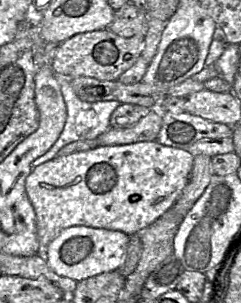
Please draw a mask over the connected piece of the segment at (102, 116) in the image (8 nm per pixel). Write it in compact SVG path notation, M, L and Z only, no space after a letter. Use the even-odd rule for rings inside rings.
M57 75L61 93L67 108L67 119L64 129L51 147L43 156L32 163L32 169L54 159L65 146L75 141L96 139L110 129L110 117L121 104L119 101L101 101L89 103L82 101L74 92L71 78Z

